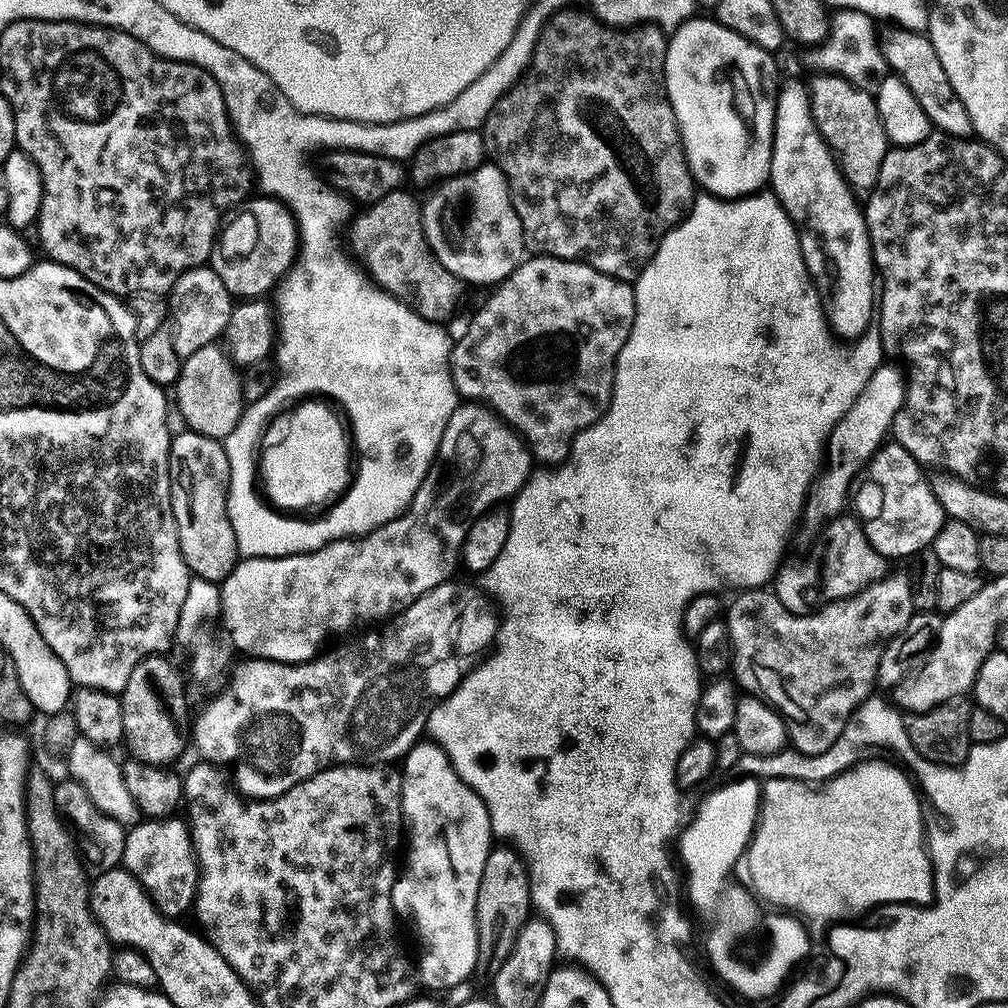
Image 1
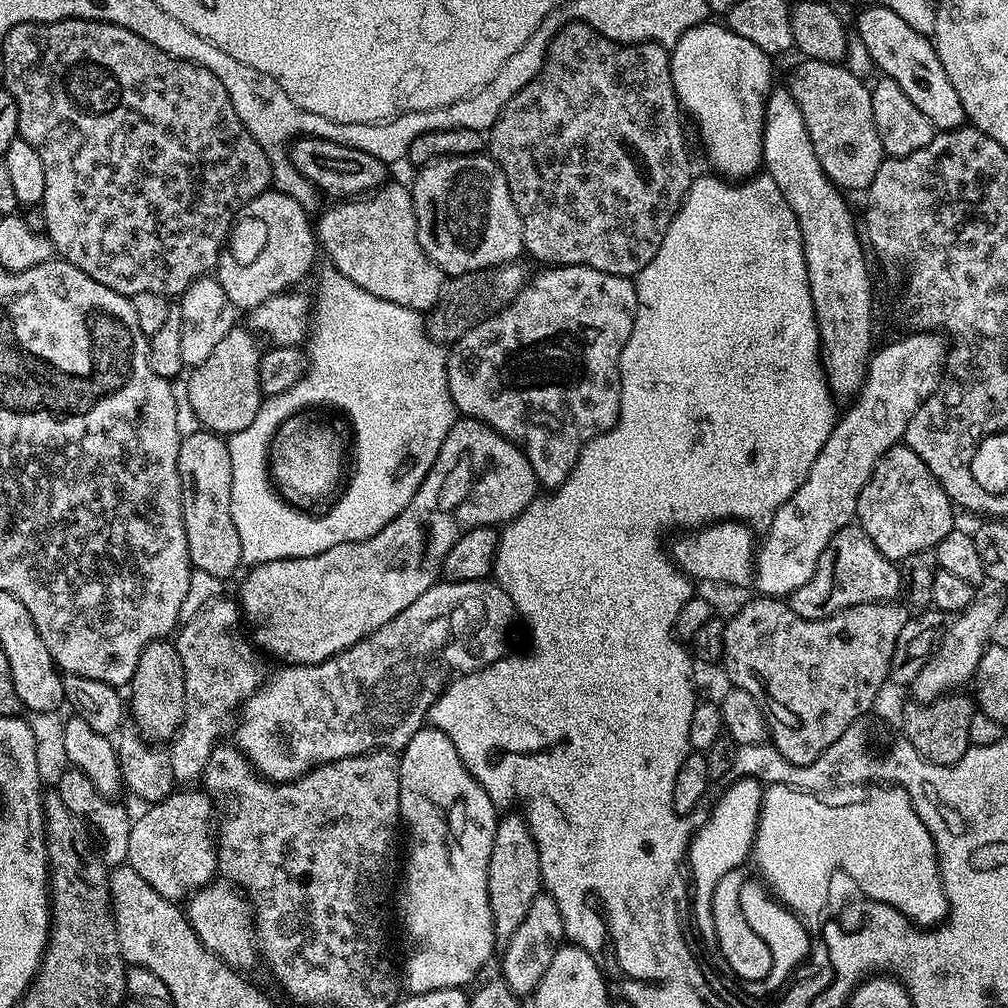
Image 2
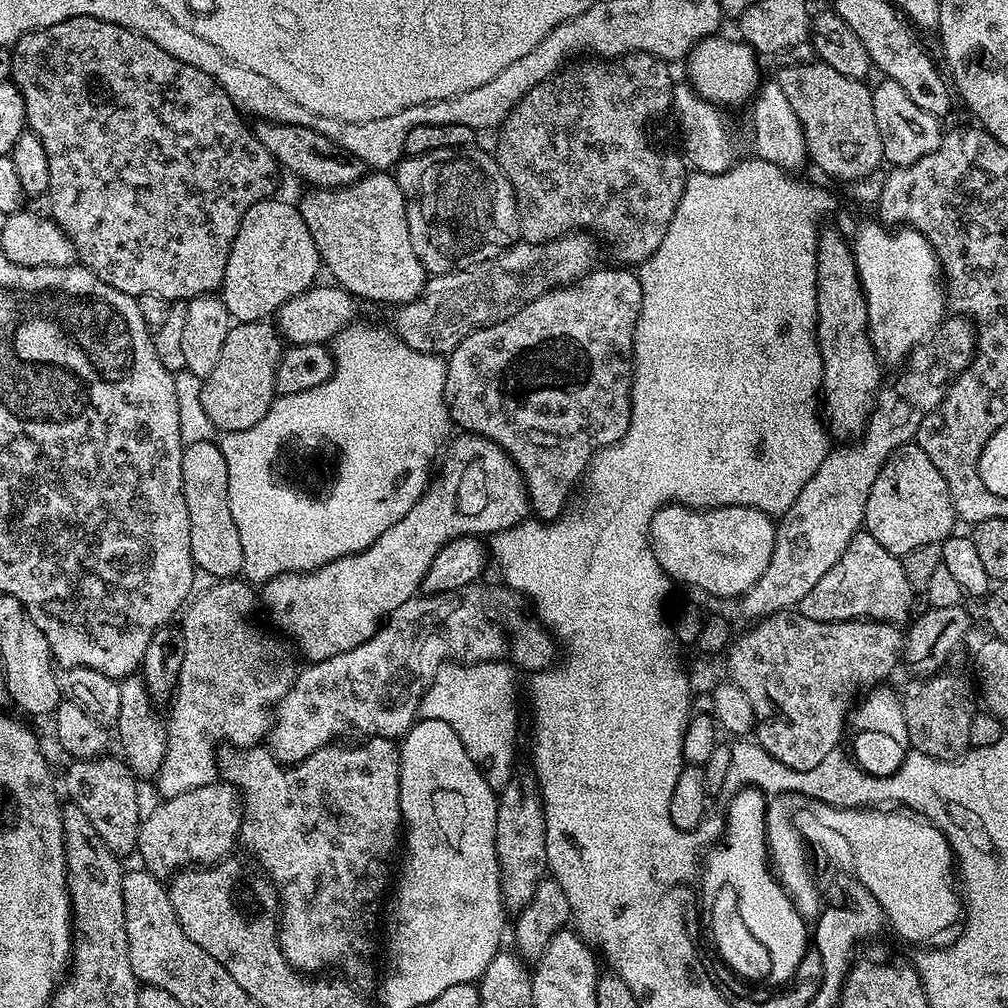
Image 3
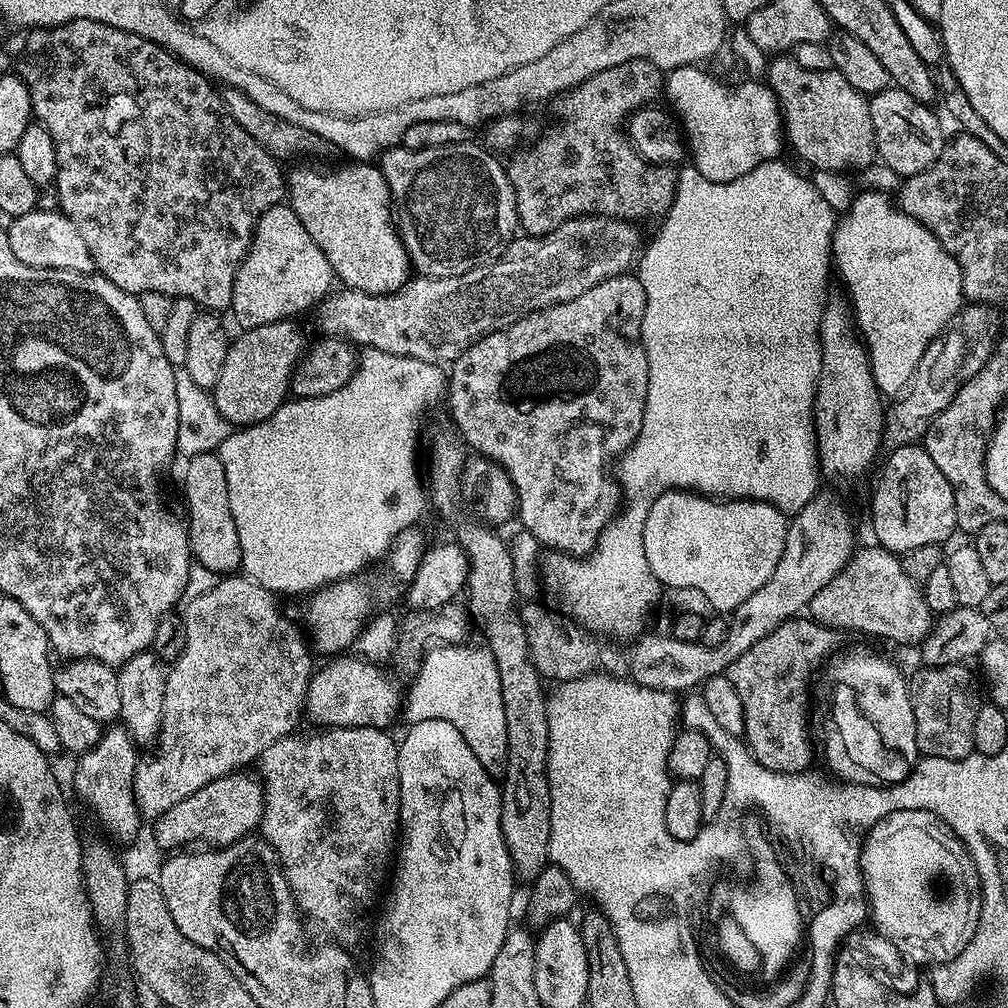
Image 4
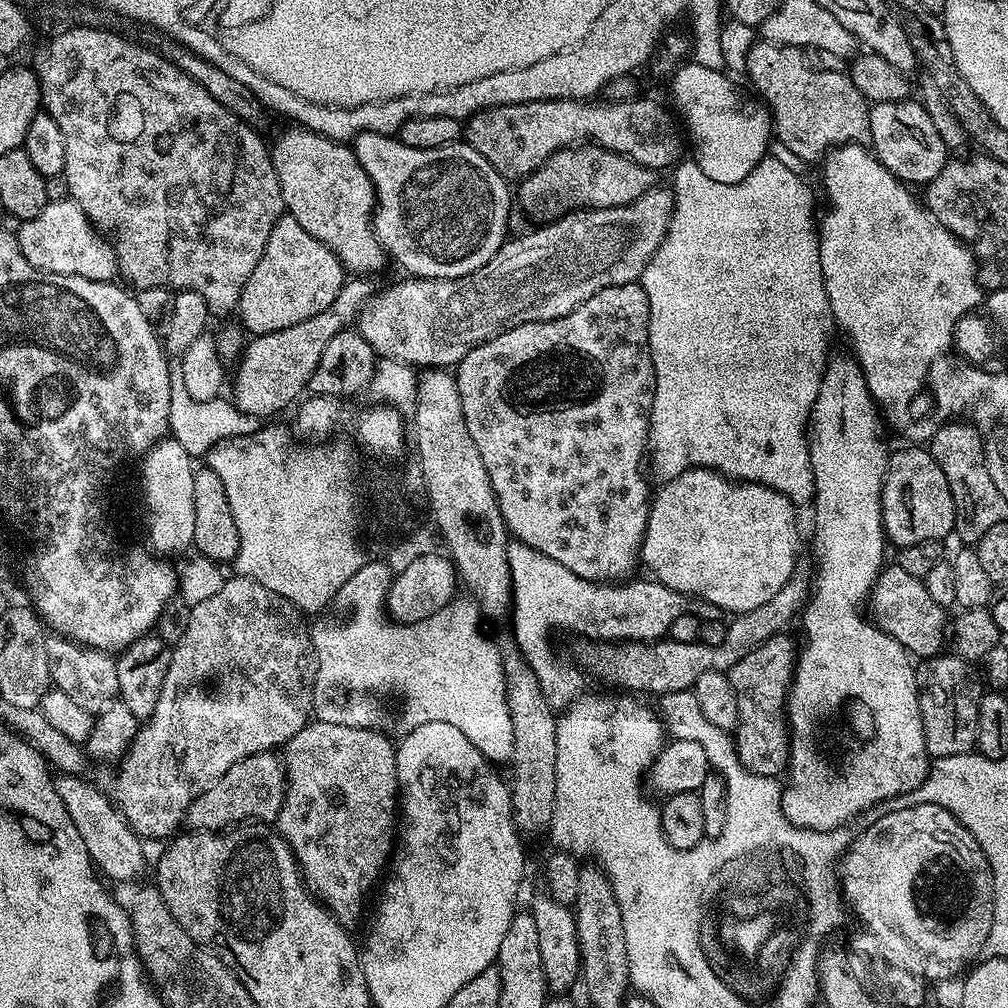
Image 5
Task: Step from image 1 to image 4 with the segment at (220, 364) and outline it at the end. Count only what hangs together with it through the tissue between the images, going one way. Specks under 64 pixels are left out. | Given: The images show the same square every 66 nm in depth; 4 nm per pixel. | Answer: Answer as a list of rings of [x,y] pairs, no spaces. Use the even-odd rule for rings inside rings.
[[[295,319],[270,322],[266,326],[258,326],[241,331],[240,337],[233,339],[228,346],[226,362],[222,362],[222,374],[218,374],[216,387],[211,389],[210,395],[223,418],[232,426],[247,426],[257,424],[274,414],[278,406],[289,399],[292,374],[296,365],[306,351],[304,344],[304,332],[296,325]]]

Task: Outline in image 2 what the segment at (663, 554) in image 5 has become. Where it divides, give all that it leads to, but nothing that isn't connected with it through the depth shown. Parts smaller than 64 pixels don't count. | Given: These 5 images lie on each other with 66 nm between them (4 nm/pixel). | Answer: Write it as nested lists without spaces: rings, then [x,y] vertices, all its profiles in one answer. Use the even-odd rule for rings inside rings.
[[[722,520],[714,524],[706,524],[695,530],[685,531],[684,536],[670,544],[670,555],[677,568],[689,577],[700,580],[713,580],[716,584],[740,584],[743,580],[751,581],[754,576],[754,561],[758,555],[753,529],[747,523],[738,520]]]

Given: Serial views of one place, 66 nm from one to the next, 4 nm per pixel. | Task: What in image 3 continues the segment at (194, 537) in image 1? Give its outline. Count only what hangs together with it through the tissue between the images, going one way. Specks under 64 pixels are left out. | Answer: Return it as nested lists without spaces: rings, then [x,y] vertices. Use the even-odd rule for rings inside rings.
[[[215,439],[184,445],[182,490],[186,510],[190,514],[190,554],[193,564],[214,574],[217,580],[239,577],[244,571],[242,538],[238,538],[238,526],[234,526],[234,514],[230,514],[226,458],[222,458],[222,450]]]

